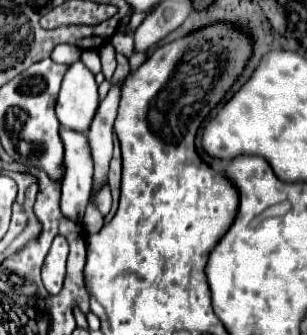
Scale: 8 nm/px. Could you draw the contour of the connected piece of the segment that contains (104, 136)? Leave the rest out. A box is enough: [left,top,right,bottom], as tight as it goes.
[87,80,123,190]

